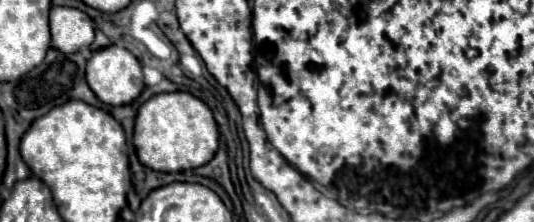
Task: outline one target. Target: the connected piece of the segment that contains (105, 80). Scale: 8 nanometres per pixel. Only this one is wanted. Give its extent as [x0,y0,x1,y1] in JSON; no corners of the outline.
[87,44,145,106]

